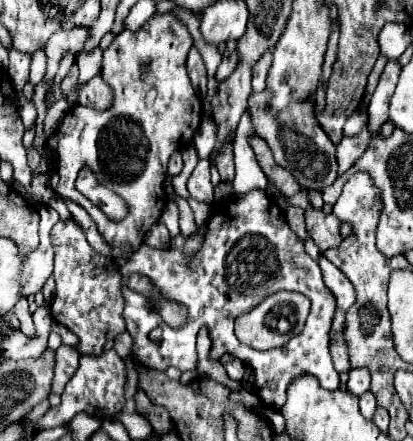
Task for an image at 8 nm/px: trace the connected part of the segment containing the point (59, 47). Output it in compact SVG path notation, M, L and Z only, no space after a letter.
M73 28L73 30L65 30L65 32L55 32L47 40L47 44L45 44L45 54L47 54L45 80L53 80L55 78L59 62L67 52L73 54L73 56L79 54L79 50L83 48L83 44L87 40L87 34L89 34L87 28Z

